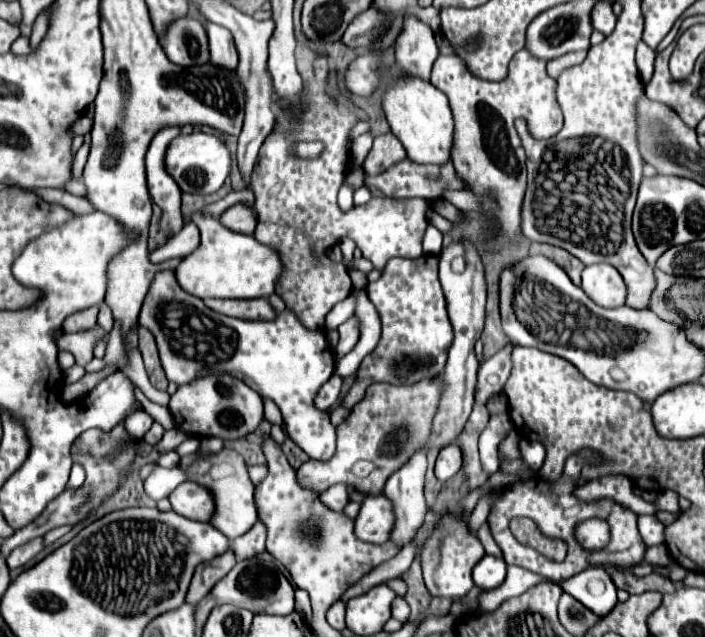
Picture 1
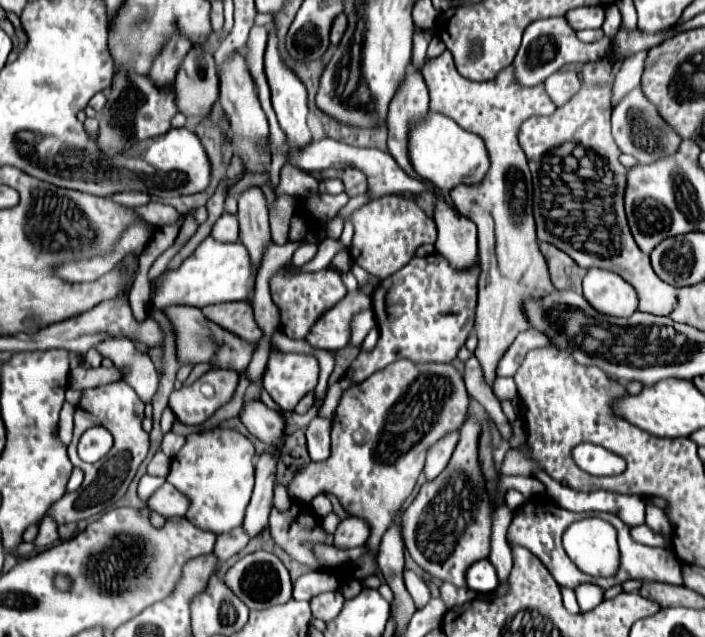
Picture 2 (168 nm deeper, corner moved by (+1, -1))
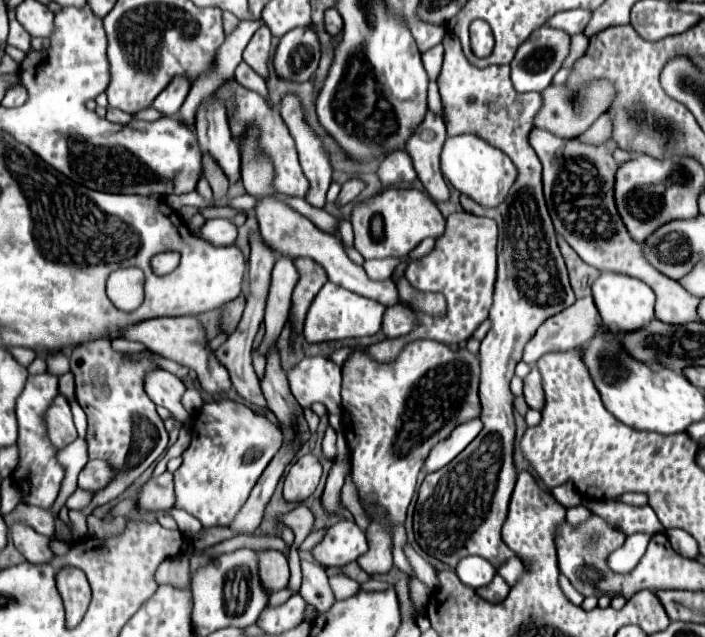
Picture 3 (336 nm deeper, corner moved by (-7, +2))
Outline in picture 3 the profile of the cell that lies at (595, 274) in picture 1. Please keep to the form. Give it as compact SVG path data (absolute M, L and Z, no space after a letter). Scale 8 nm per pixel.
M602 273L592 285L592 295L594 295L594 303L600 311L600 317L608 329L638 331L640 327L646 327L654 319L656 295L640 279L620 275L620 273Z

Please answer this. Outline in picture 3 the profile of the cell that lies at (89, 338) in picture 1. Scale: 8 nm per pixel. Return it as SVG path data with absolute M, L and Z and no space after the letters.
M152 371L148 377L146 377L146 393L150 395L150 399L160 405L160 407L166 407L172 417L180 423L184 423L188 419L188 413L186 409L182 407L182 395L186 391L184 383L174 377L172 373L168 371Z

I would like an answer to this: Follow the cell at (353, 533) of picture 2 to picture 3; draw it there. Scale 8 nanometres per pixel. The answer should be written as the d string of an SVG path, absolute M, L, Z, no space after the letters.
M340 519L328 527L322 541L312 547L312 557L322 567L344 567L368 551L366 535L354 521Z

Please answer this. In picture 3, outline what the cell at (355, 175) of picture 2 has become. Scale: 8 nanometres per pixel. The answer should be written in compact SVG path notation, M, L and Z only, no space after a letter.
M350 179L350 181L346 181L346 183L342 185L342 191L340 191L338 199L336 199L336 205L342 207L342 205L346 205L346 203L352 203L352 201L360 195L362 189L364 189L364 183L362 183L360 179Z

